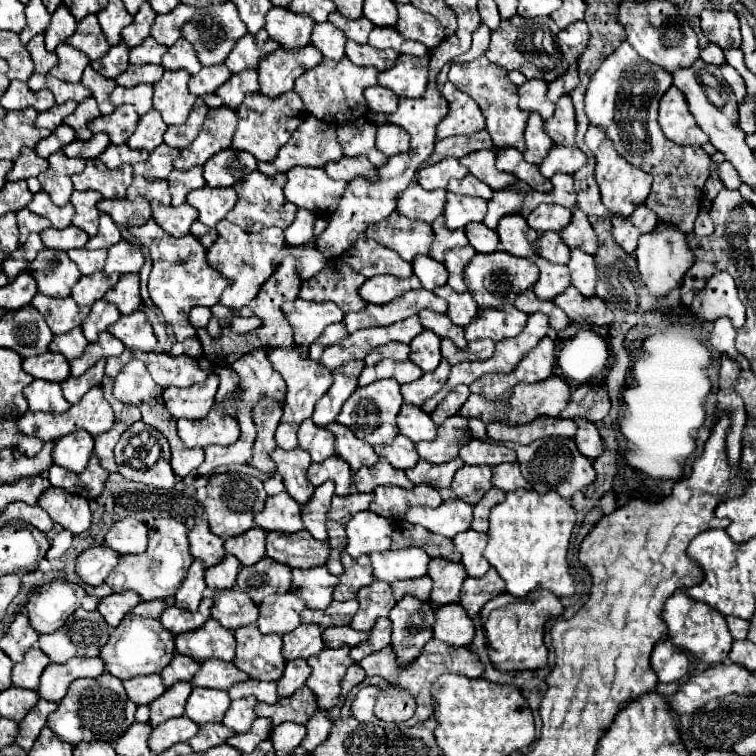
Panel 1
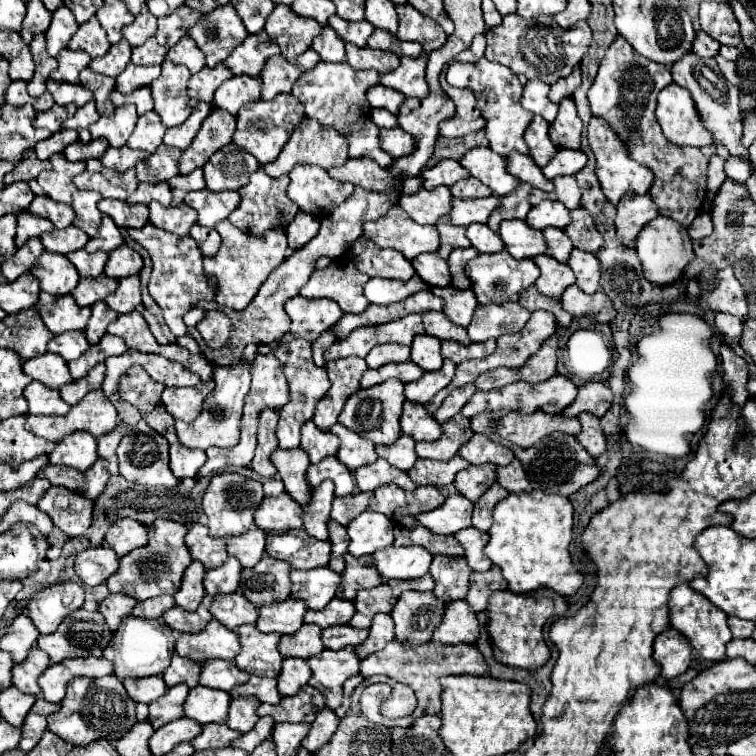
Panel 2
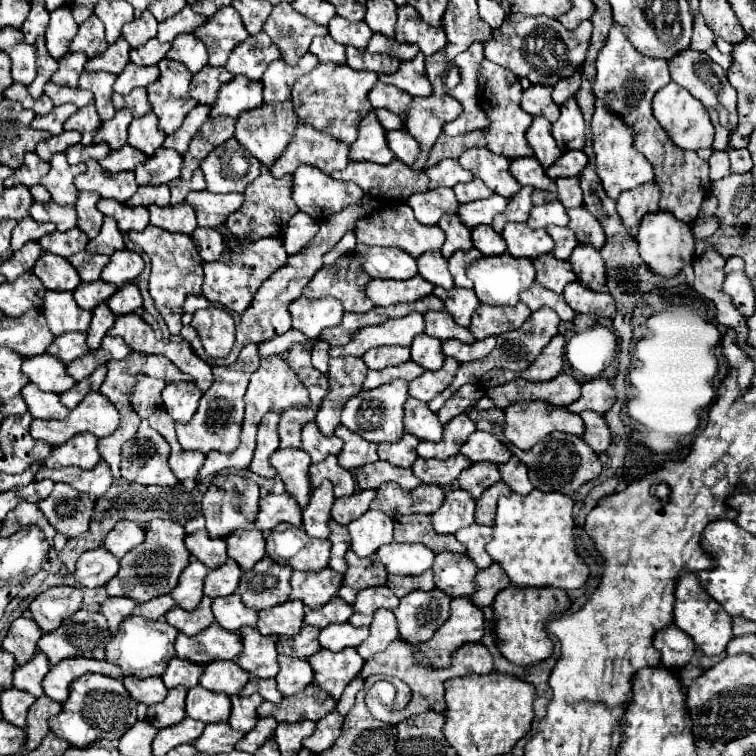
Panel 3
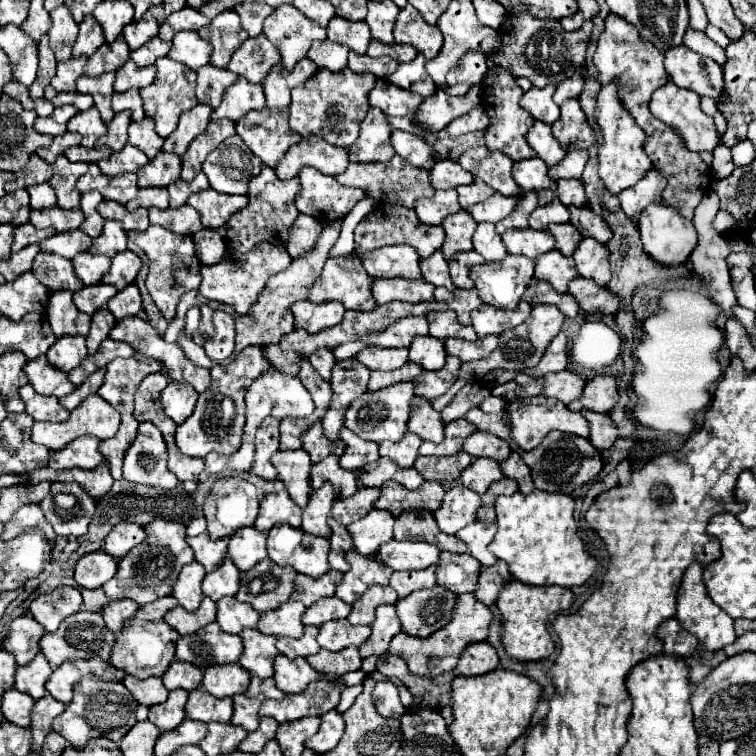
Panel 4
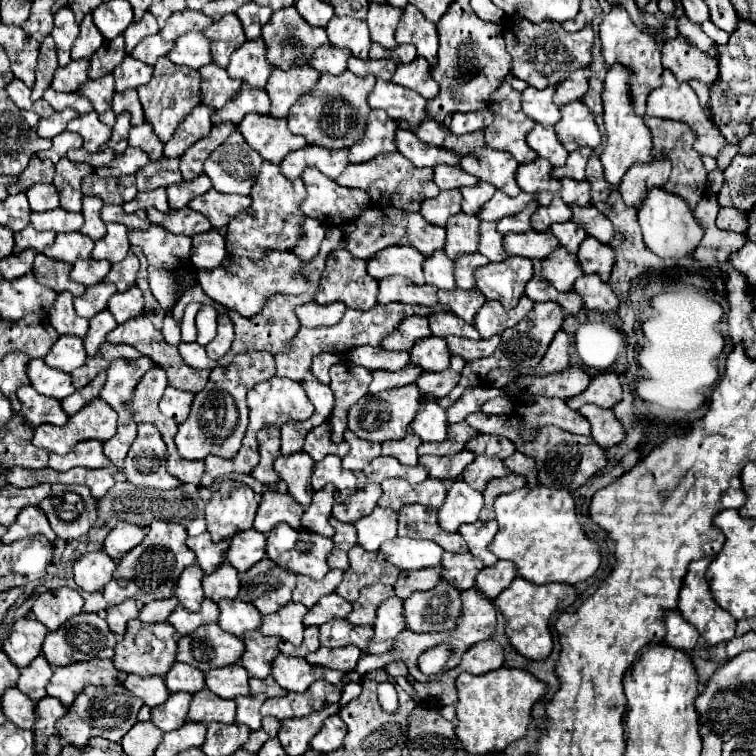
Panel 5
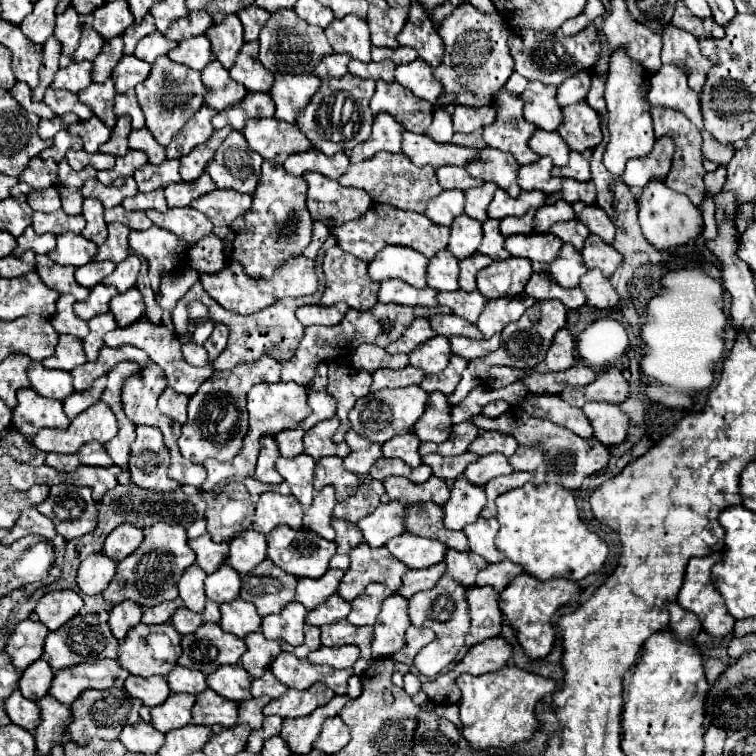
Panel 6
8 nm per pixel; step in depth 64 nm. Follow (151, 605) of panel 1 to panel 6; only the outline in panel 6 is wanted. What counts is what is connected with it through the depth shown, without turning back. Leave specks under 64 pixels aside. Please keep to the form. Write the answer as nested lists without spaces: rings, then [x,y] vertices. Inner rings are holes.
[[[176,598],[176,600],[170,600],[170,602],[160,602],[158,606],[152,606],[152,608],[146,608],[142,612],[142,622],[144,624],[164,624],[172,618],[172,614],[182,608],[182,600]]]

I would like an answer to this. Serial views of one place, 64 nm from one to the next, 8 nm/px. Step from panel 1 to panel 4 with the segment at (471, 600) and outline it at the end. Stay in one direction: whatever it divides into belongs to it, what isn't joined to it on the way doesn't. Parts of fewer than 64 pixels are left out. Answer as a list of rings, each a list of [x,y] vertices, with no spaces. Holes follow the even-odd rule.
[[[498,560],[494,566],[480,568],[480,578],[478,578],[478,588],[474,592],[476,600],[480,600],[486,606],[492,606],[498,598],[498,592],[512,580],[508,572],[508,564]]]

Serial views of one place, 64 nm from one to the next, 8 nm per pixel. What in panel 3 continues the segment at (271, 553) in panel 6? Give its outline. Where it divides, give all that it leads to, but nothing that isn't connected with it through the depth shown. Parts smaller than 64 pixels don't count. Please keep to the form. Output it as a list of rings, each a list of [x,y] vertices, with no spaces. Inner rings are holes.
[[[286,526],[282,532],[272,530],[266,536],[266,552],[268,556],[278,562],[278,564],[288,564],[294,570],[322,570],[328,566],[328,558],[330,558],[330,542],[328,540],[320,540],[320,538],[312,538],[308,536],[302,528],[292,528]]]

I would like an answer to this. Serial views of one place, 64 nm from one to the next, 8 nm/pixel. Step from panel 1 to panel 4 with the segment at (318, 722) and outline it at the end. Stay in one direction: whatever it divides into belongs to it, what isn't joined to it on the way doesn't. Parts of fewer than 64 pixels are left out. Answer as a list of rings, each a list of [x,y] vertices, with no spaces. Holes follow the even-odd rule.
[[[336,710],[324,714],[320,720],[322,720],[320,730],[312,738],[306,740],[306,748],[310,748],[312,752],[318,752],[318,754],[324,754],[340,742],[342,734],[344,734],[344,720]]]

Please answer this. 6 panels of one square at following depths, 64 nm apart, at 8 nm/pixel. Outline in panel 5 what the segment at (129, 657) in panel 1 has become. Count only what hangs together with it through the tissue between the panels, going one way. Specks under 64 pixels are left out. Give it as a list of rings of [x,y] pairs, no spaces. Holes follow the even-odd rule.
[[[132,620],[126,628],[126,634],[122,640],[118,640],[114,648],[114,666],[126,674],[136,674],[136,676],[164,676],[172,664],[176,662],[176,642],[178,642],[178,632],[174,626],[168,622],[160,624],[148,624],[140,620]]]

